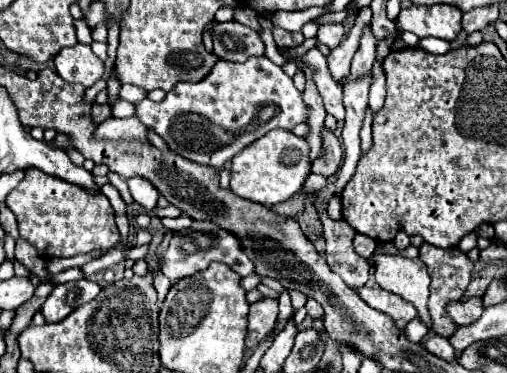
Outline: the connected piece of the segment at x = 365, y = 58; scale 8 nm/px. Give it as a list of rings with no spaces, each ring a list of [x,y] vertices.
[[[370,27],[364,29],[364,37],[360,39],[360,49],[356,51],[356,55],[352,59],[350,75],[340,81],[342,87],[350,81],[356,81],[358,77],[364,77],[370,71],[370,67],[374,63],[374,57],[376,57],[376,43],[378,43],[378,39],[374,39],[374,35],[370,33]]]

